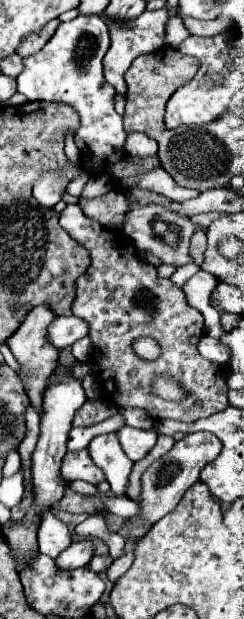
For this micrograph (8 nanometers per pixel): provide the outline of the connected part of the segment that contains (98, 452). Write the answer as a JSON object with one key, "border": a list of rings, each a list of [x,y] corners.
{"border":[[[115,433],[99,435],[89,443],[89,455],[105,471],[105,477],[109,485],[113,487],[113,495],[121,497],[127,493],[129,485],[129,473],[133,467],[133,461],[125,457],[125,451],[121,449]]]}

